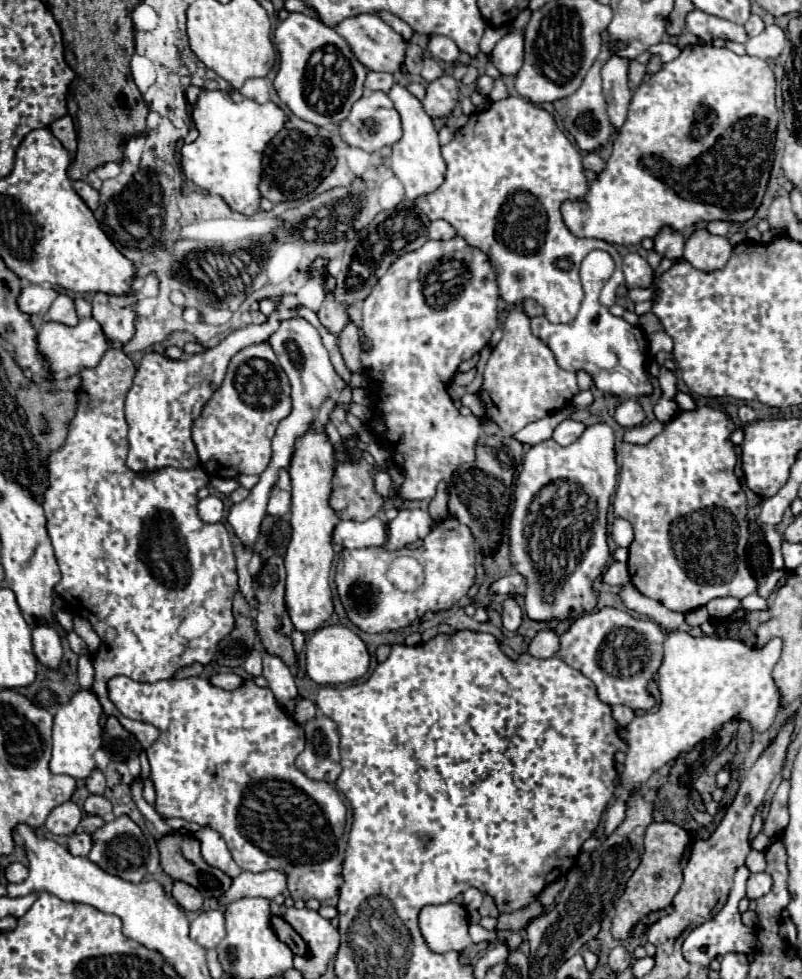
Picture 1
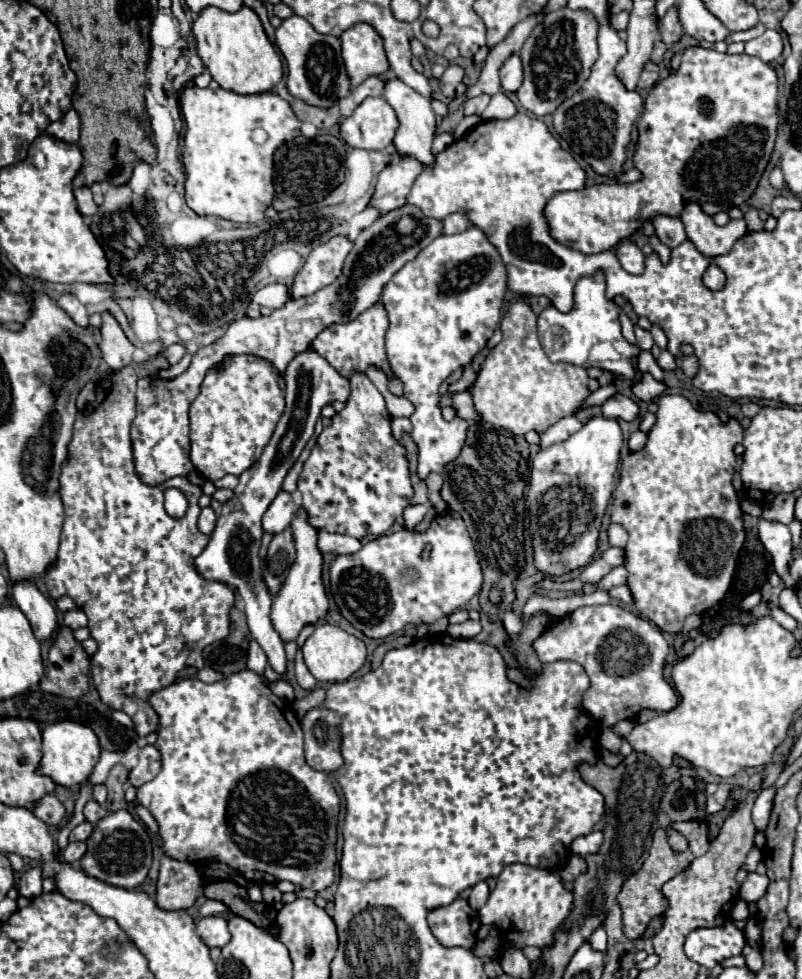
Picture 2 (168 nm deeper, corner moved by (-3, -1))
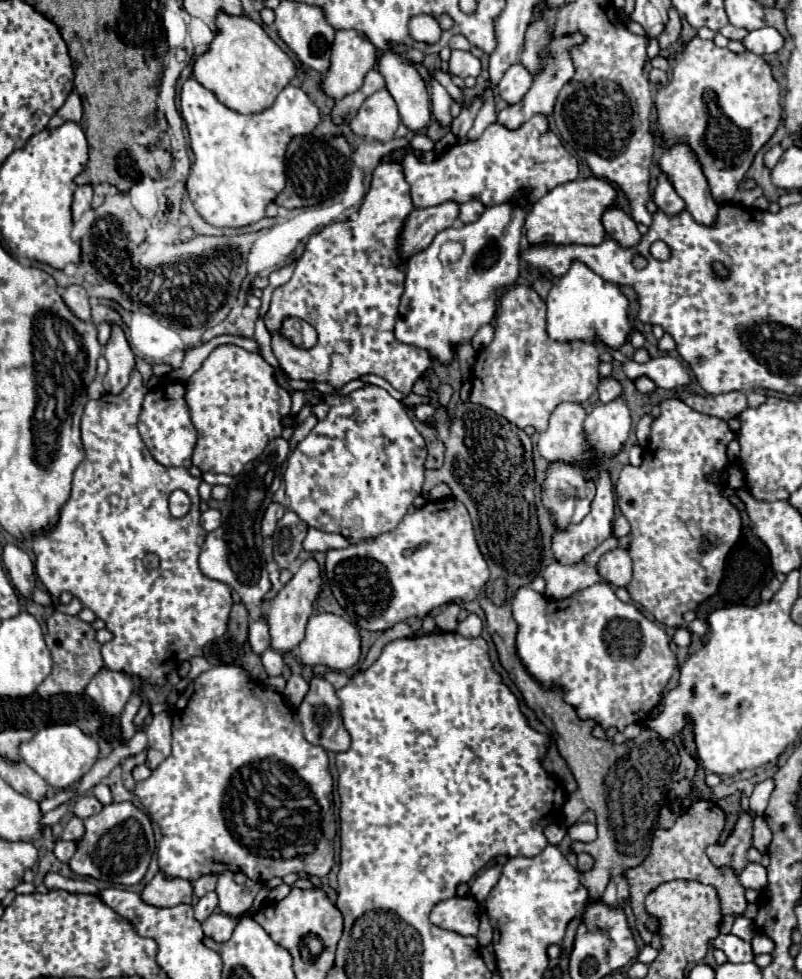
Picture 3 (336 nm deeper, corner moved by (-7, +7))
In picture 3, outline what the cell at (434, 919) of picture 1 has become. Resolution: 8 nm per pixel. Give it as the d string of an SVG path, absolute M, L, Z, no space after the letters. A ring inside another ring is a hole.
M470 896L450 898L438 902L430 912L430 922L438 928L458 932L462 936L476 936L479 930L479 912L483 908Z

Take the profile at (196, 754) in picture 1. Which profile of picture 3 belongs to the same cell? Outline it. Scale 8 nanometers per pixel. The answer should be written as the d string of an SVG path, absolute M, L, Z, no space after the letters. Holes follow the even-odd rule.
M214 666L208 672L200 674L196 680L188 684L182 692L180 702L172 712L172 752L170 756L152 772L150 778L136 782L134 794L148 810L152 820L160 828L160 844L158 844L158 866L160 872L166 876L186 878L196 882L204 874L222 874L222 872L244 872L254 882L266 882L274 876L282 878L290 872L306 872L308 876L326 876L334 864L334 836L336 836L336 822L332 810L332 776L328 770L328 756L326 750L306 742L302 734L302 724L294 708L286 706L282 696L272 690L264 690L260 684L252 682L248 674L240 666Z

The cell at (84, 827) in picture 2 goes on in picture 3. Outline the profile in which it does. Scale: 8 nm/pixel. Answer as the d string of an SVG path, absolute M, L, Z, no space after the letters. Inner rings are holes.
M70 818L70 820L64 824L64 830L62 830L60 838L62 838L62 840L72 840L72 842L76 842L76 840L82 838L82 834L84 834L84 824L82 824L82 820L80 820L80 818Z

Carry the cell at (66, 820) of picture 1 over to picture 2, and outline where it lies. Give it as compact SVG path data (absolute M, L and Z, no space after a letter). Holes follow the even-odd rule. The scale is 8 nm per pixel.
M48 794L34 806L34 816L48 826L58 826L66 816L66 808L56 796Z

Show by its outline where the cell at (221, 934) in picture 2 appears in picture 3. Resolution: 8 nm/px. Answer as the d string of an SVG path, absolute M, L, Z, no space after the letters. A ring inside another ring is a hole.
M214 912L204 920L202 932L204 932L204 936L212 938L214 942L224 944L232 936L234 926L236 926L236 920L232 916L226 916L222 912Z

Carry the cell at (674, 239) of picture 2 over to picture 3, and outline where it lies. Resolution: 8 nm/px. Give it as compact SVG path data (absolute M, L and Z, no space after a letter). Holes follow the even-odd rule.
M660 172L658 176L658 184L654 190L654 202L658 204L658 208L670 216L678 214L684 210L684 200L676 194L676 190L672 188L672 182L668 180L668 176L664 172Z

